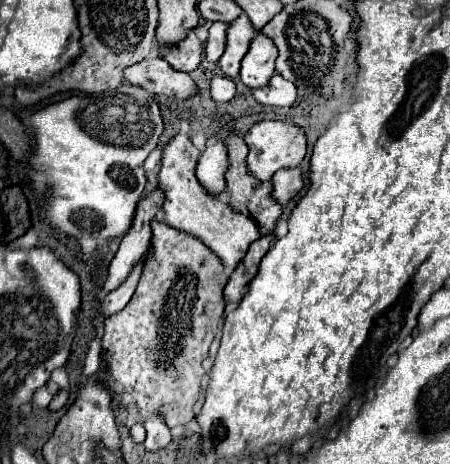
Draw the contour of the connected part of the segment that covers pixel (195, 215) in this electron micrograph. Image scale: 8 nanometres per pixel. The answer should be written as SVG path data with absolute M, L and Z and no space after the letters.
M180 132L164 148L162 170L158 174L158 186L166 194L166 200L162 206L166 214L166 224L190 236L196 236L200 242L204 242L224 262L224 268L230 274L248 252L248 246L254 240L258 240L258 228L256 224L252 224L252 220L248 220L248 216L240 216L238 212L232 212L232 208L228 208L226 202L214 196L208 196L200 188L200 182L194 176L198 156L200 156L200 150L192 144L192 140L184 132Z

